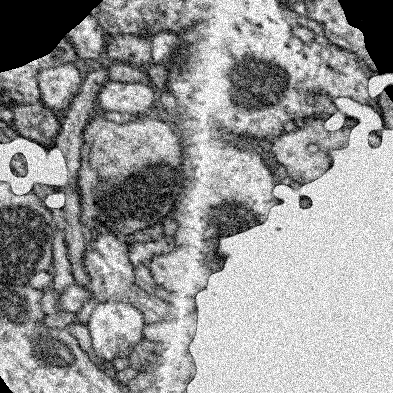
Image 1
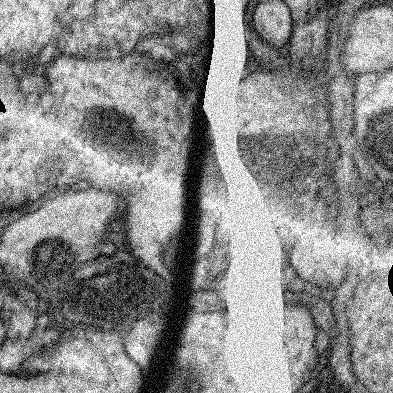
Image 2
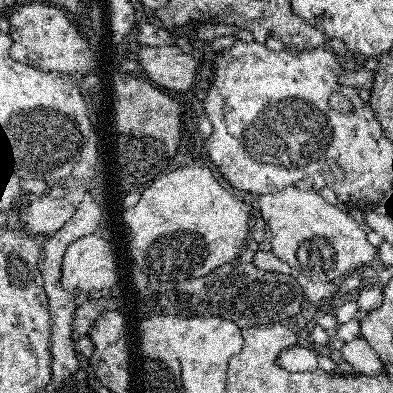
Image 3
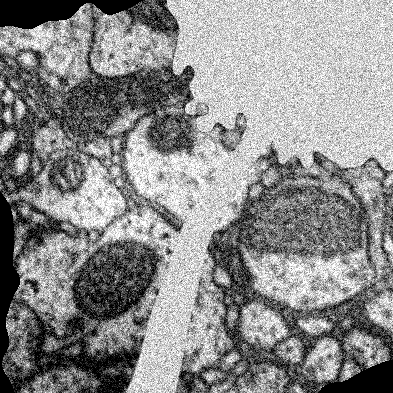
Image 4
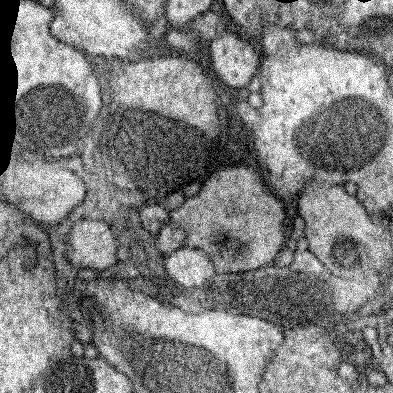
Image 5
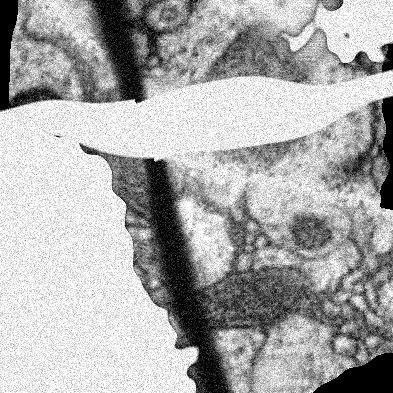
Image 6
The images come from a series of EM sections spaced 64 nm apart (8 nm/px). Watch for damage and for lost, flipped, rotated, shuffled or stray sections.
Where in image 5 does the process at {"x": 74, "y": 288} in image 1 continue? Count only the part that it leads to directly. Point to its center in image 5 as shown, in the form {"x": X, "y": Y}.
{"x": 47, "y": 195}

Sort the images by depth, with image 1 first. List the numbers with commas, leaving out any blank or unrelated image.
1, 2, 3, 4, 5, 6

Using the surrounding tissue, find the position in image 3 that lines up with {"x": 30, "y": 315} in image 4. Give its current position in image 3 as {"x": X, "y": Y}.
{"x": 384, "y": 120}

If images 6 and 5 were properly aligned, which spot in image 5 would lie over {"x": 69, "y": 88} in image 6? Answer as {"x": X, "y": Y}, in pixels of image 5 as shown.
{"x": 86, "y": 93}

